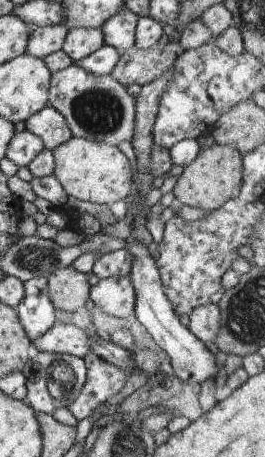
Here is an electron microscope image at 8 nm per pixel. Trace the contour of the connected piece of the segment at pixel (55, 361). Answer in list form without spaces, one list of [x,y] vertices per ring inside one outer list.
[[[32,352],[23,367],[26,378],[27,403],[36,411],[53,414],[60,407],[69,405],[78,397],[85,382],[87,367],[83,358],[50,352]]]

